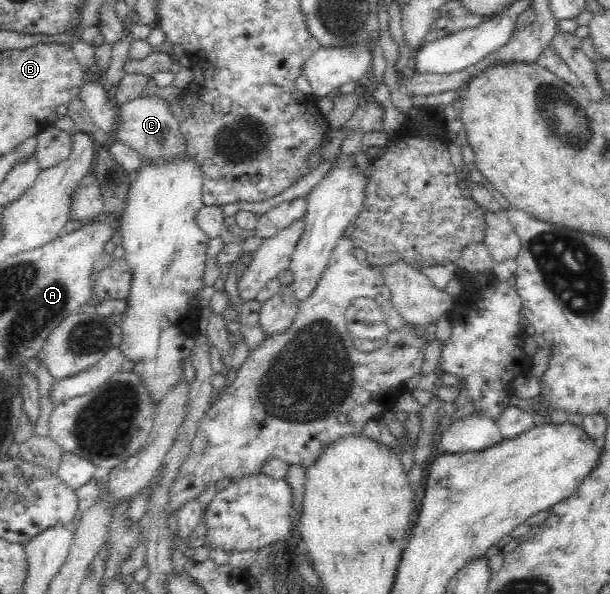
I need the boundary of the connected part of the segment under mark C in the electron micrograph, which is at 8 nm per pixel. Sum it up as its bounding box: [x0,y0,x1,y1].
[115,96,187,160]

